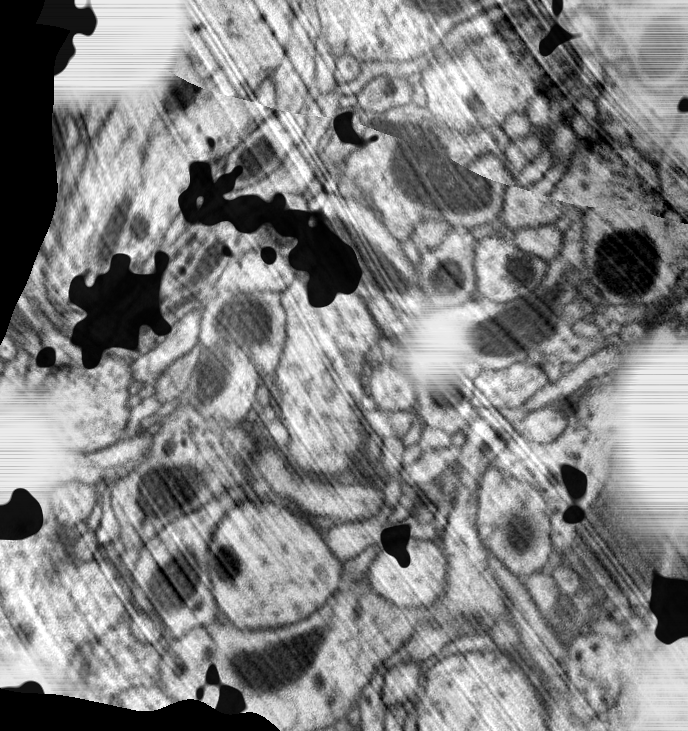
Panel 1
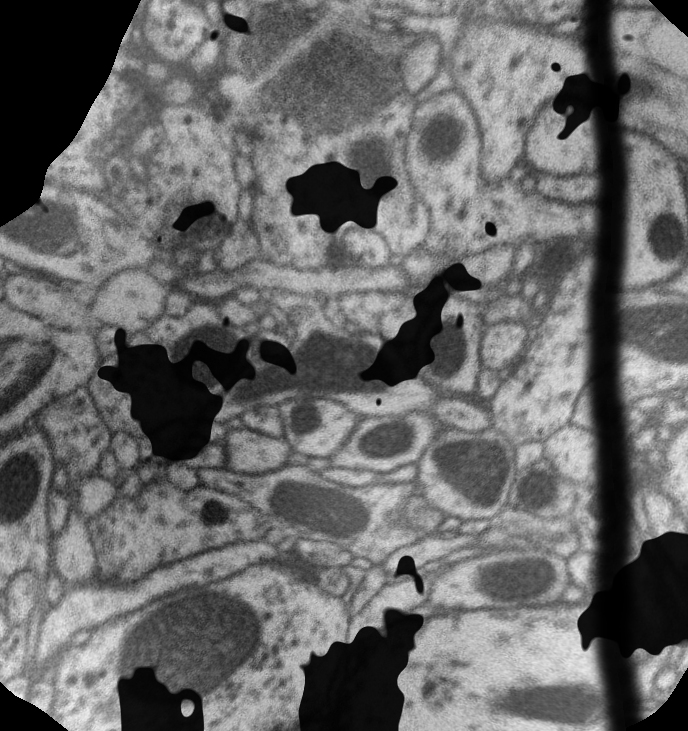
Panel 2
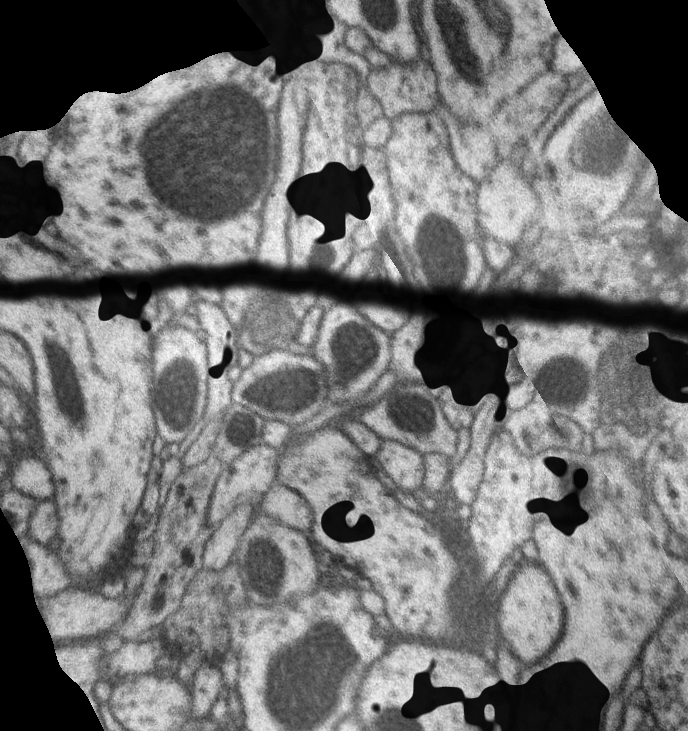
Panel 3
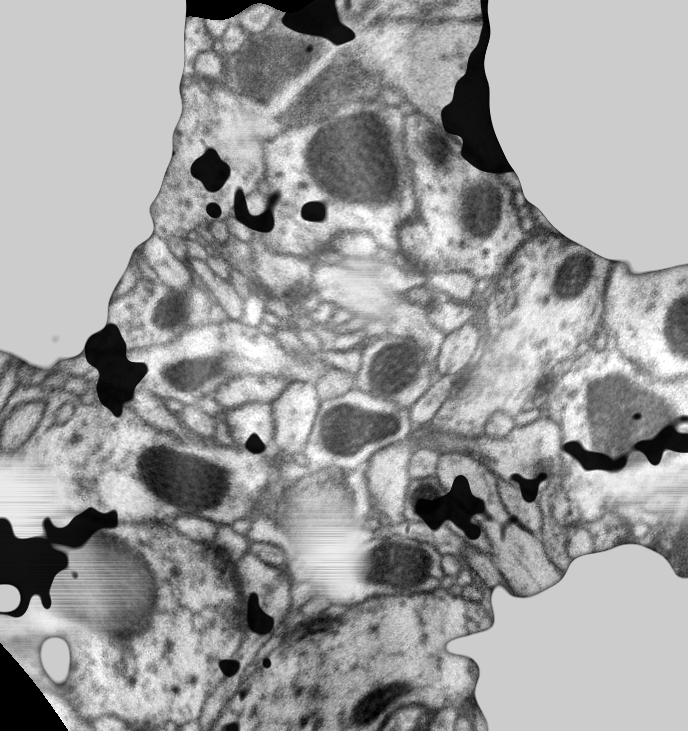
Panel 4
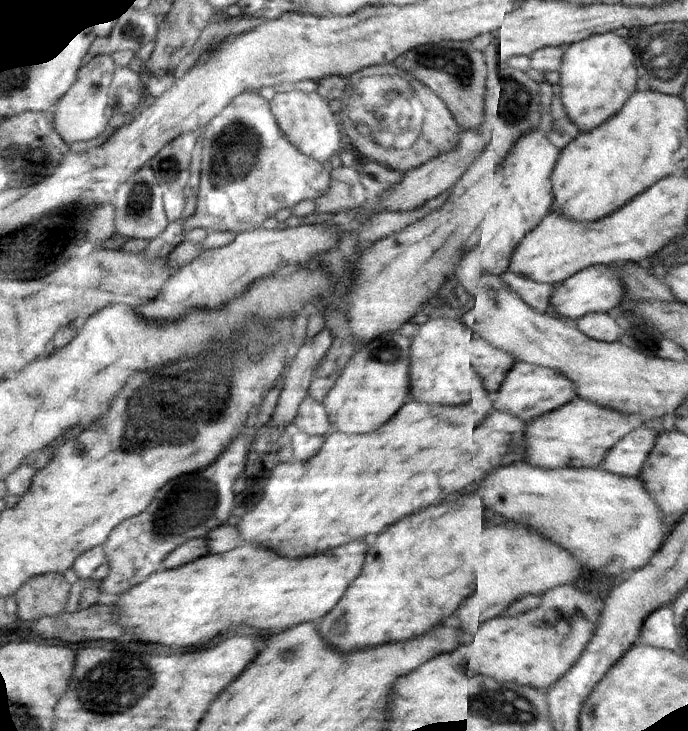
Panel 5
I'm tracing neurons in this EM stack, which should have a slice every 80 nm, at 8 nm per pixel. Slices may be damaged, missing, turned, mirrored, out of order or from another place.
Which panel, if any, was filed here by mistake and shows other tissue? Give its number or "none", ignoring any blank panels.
5

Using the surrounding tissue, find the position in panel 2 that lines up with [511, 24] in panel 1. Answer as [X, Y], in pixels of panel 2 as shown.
[147, 575]

